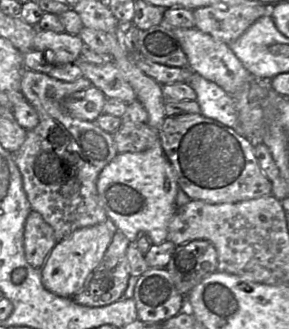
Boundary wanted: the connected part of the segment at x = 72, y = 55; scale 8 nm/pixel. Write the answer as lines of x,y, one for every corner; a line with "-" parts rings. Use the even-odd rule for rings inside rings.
36,29
33,49
43,53
53,66
74,63
82,57
84,42
78,35

